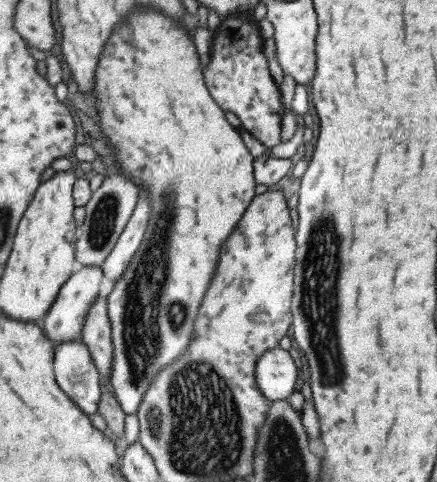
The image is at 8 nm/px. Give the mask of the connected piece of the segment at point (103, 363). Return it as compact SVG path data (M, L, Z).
M97 294L95 302L87 310L87 316L83 318L79 340L85 343L85 347L91 355L91 360L103 382L111 374L111 336L110 324L106 314L106 300Z

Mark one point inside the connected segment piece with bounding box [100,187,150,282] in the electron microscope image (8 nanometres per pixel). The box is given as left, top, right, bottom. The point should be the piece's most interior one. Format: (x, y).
(117, 259)

